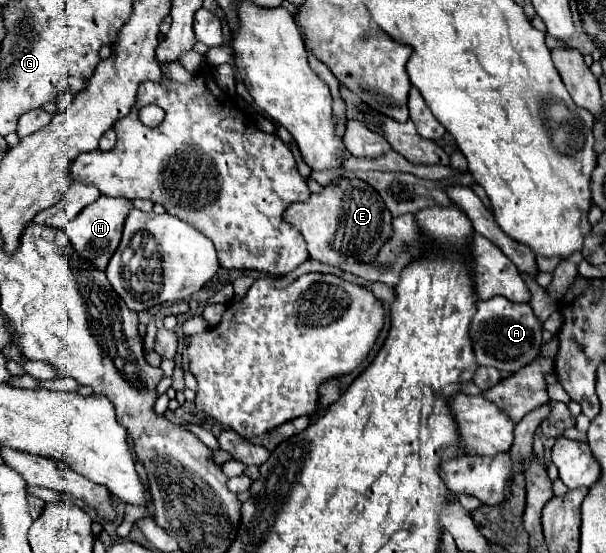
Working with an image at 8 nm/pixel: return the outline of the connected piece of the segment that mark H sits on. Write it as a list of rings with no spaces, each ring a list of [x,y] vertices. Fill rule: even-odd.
[[[99,196],[97,202],[85,206],[85,210],[81,210],[81,214],[65,228],[65,232],[69,234],[69,238],[73,240],[75,250],[91,260],[97,268],[105,270],[109,258],[113,256],[113,252],[119,246],[121,240],[121,230],[125,224],[125,218],[129,214],[129,210],[133,208],[133,202],[125,200],[125,198],[109,198],[109,196]]]

